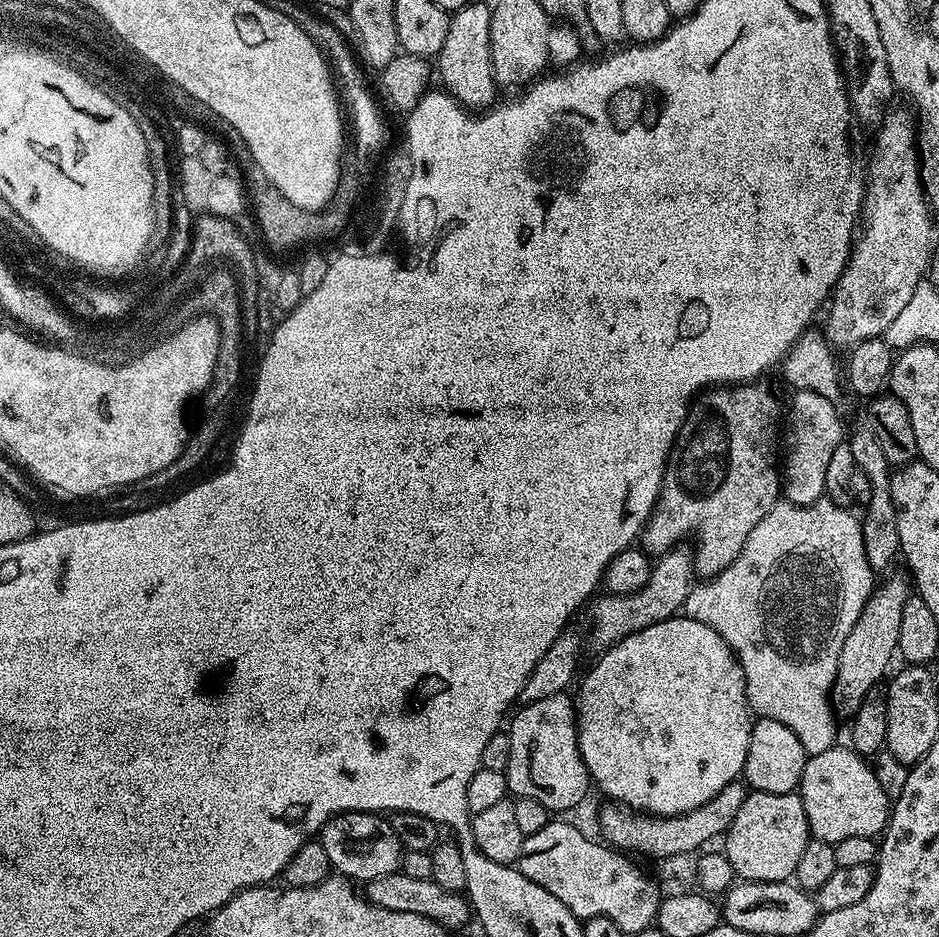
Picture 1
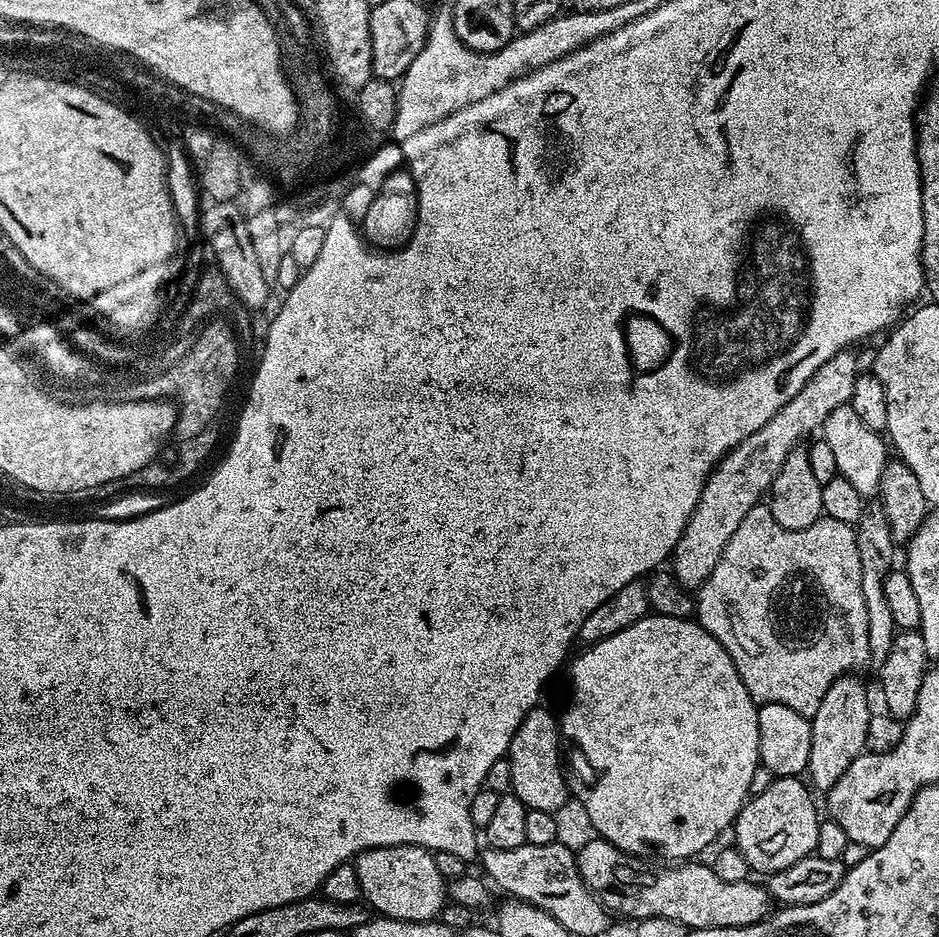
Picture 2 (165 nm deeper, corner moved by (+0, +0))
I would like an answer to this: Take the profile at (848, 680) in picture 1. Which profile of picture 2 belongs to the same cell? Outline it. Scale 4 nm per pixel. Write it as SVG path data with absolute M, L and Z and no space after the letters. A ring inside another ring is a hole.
M856 674L838 677L830 690L822 694L818 702L818 714L810 717L812 737L810 762L806 773L811 787L817 793L827 793L834 786L834 782L838 782L838 778L846 772L850 762L863 754L866 748L866 730L873 713L872 708L868 709L868 692Z

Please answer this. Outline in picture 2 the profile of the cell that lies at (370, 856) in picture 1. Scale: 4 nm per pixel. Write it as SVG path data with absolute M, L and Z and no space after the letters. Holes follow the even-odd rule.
M413 844L378 846L354 858L363 903L373 913L390 920L435 920L446 905L446 881L434 866L434 855Z

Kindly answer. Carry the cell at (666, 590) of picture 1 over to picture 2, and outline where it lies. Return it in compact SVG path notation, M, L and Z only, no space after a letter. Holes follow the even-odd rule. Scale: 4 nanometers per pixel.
M845 350L834 354L834 358L830 358L830 362L823 364L810 378L810 382L806 382L806 386L802 386L802 390L798 390L798 394L794 394L794 398L790 398L790 402L786 402L786 406L782 406L782 410L778 410L778 414L774 414L774 418L770 418L766 426L762 426L762 430L754 430L754 434L747 436L736 448L731 448L728 455L723 456L720 463L712 469L712 473L704 482L704 489L698 498L698 506L694 506L694 514L691 515L690 522L687 523L686 530L675 544L675 550L670 557L670 570L684 588L696 590L704 584L711 570L714 570L714 566L717 565L726 542L738 530L739 523L746 514L750 514L750 510L756 504L761 503L769 495L772 483L778 477L786 456L795 448L801 447L800 440L807 441L813 435L811 432L815 428L816 431L823 429L826 418L830 418L830 410L836 410L838 406L851 401L854 382L858 375L854 353L855 351Z

